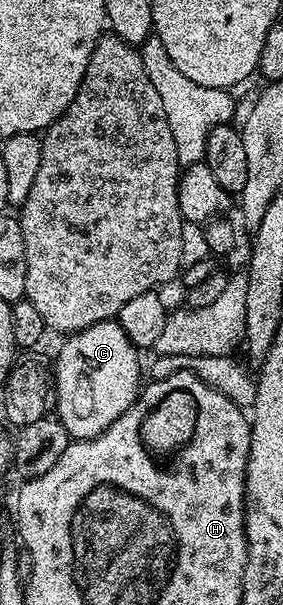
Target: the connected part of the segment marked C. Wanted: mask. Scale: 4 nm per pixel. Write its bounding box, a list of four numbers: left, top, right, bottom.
[52,319,144,441]

